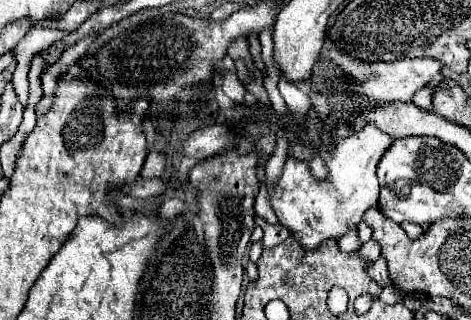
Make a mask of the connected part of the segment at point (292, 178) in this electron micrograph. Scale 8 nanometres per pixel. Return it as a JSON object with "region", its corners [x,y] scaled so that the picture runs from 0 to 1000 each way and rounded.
{"region":[[[779,384],[745,428],[720,434],[711,478],[682,472],[699,522],[699,559],[686,572],[660,559],[652,503],[609,491],[601,541],[584,566],[584,591],[575,603],[575,641],[592,697],[605,703],[648,778],[673,778],[686,747],[720,747],[737,709],[758,703],[771,684],[779,653],[800,647],[800,516],[834,441],[834,428],[813,416],[792,384]]]}

